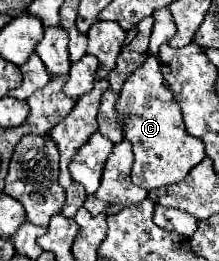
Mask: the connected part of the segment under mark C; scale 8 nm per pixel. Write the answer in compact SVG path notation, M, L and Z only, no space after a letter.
M149 57L123 85L117 99L117 109L125 109L131 117L125 121L125 137L133 145L133 169L131 181L143 189L159 189L185 179L185 175L203 161L203 141L187 135L181 119L181 107L165 85L159 61Z

